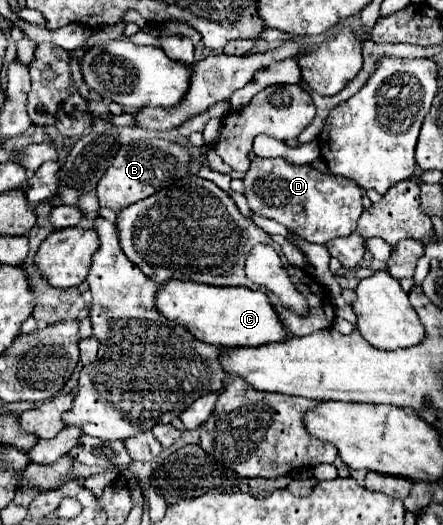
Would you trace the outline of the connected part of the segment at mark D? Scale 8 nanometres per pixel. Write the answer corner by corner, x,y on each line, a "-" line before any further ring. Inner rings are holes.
255,158
243,176
243,194
253,214
277,220
313,244
349,236
363,212
361,190
355,180
319,172
313,166
293,166
281,158

